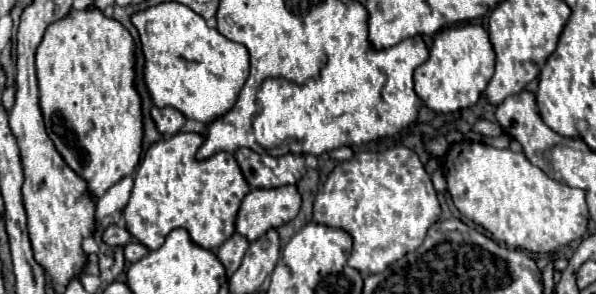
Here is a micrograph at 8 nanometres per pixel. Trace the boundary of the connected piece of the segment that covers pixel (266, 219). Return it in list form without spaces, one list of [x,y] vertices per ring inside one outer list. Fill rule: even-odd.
[[[296,185],[278,189],[252,189],[238,211],[236,233],[248,241],[256,241],[272,227],[280,227],[296,217],[300,209],[300,195]]]

